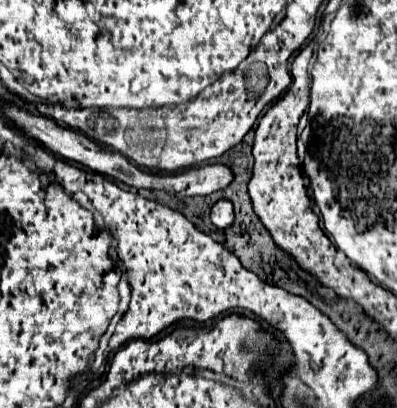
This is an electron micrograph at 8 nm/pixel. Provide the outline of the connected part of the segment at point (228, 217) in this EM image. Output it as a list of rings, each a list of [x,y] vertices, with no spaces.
[[[219,199],[213,207],[211,207],[211,221],[215,227],[225,229],[233,223],[233,203],[229,199]]]

